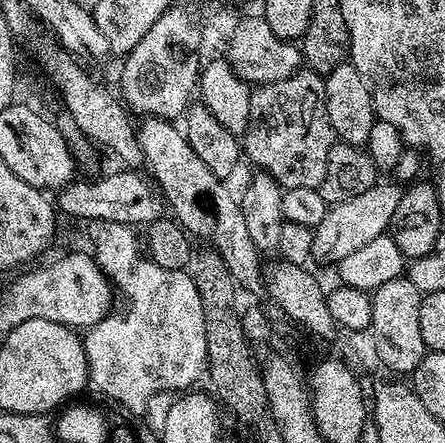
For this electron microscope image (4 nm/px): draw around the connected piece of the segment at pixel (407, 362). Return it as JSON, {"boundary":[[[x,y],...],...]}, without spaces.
{"boundary":[[[400,275],[372,290],[371,342],[376,360],[393,373],[411,375],[427,350],[419,332],[419,307],[423,292],[408,276]]]}

